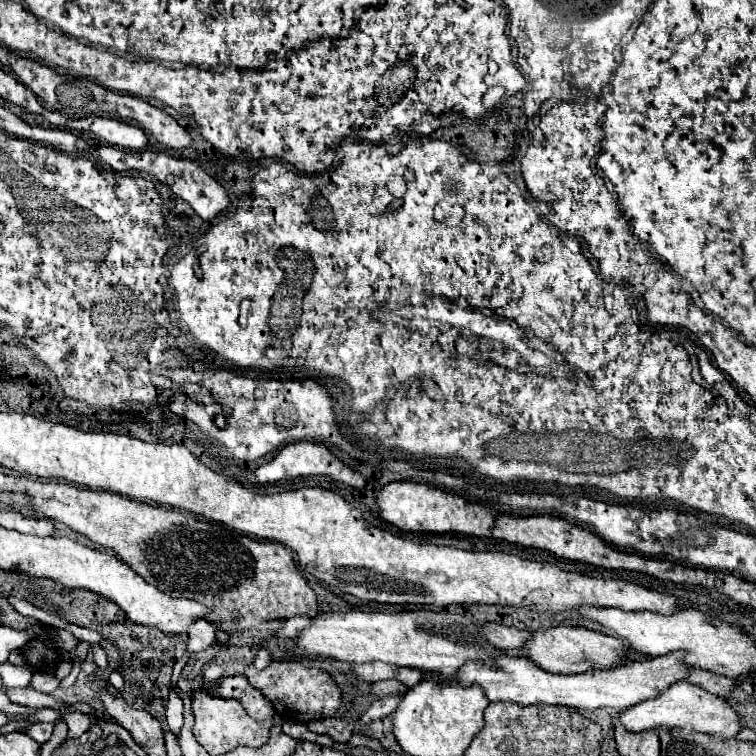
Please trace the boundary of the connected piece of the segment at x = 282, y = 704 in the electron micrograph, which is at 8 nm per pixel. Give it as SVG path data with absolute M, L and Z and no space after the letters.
M273 661L269 667L261 671L257 671L253 665L247 665L243 675L251 683L251 687L261 691L271 701L275 713L283 721L309 723L315 719L333 717L341 707L341 689L327 671L317 667L305 667L295 661Z

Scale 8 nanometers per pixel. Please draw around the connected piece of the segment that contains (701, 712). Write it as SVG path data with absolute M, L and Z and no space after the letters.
M679 681L679 683L671 685L667 691L663 691L663 695L659 695L659 699L643 701L631 709L621 711L621 721L629 731L659 729L661 725L665 725L665 727L691 725L695 731L709 733L709 735L715 735L721 739L733 739L741 731L741 719L739 719L737 711L729 705L727 699L713 695L689 681Z

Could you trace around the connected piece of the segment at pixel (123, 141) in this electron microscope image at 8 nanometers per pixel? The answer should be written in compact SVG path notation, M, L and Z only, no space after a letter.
M97 117L89 129L99 139L103 139L105 143L109 143L113 147L123 147L123 149L139 151L147 143L147 135L145 135L143 129L139 129L135 125L121 123L121 121L111 119L111 117Z

